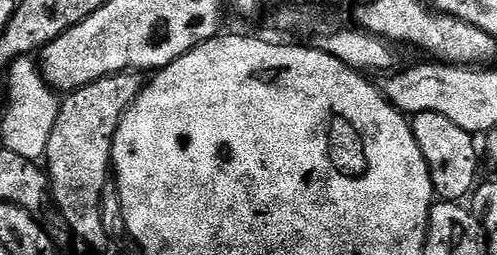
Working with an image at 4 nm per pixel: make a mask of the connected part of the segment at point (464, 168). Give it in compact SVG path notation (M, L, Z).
M418 113L412 118L413 134L415 143L419 143L419 151L423 151L423 159L427 159L427 167L431 175L433 192L440 200L464 202L465 196L478 184L477 181L477 155L479 159L479 145L475 142L474 134L463 131L463 127L451 123L451 119L446 119L444 115L438 113Z

